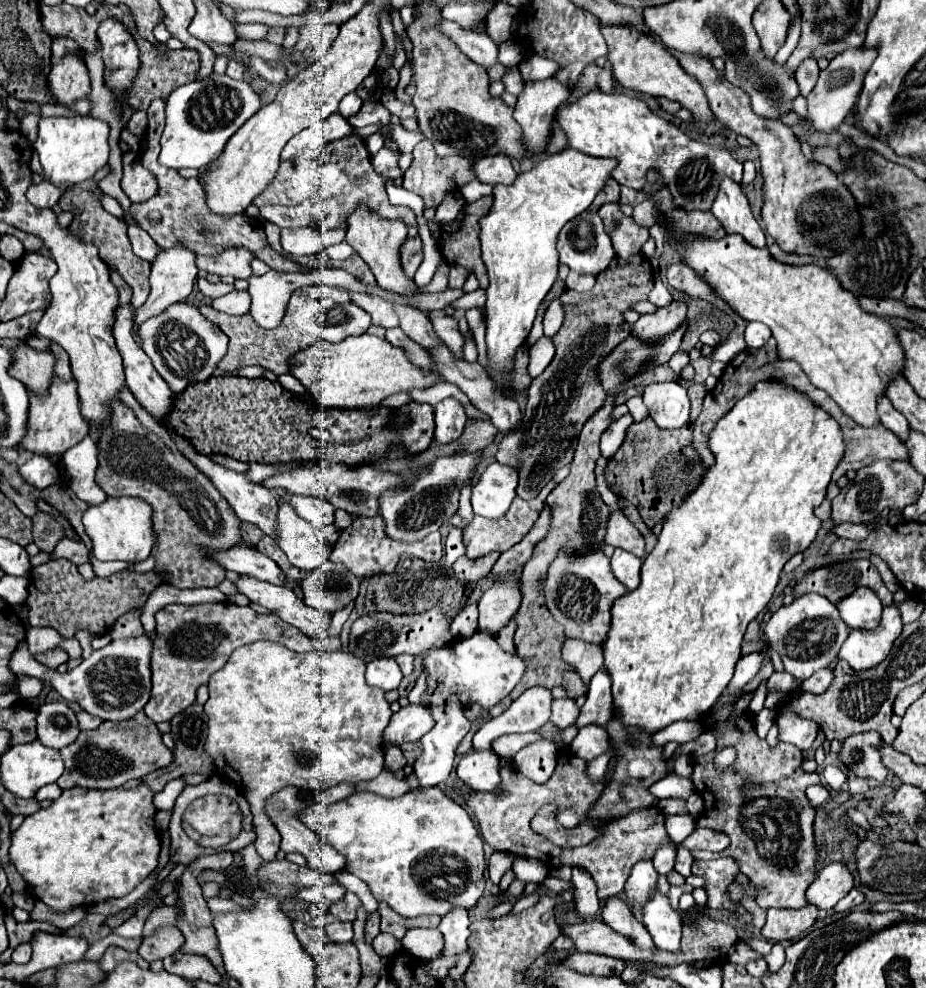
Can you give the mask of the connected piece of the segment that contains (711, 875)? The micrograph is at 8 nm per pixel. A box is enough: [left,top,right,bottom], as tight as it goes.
[693,857,751,923]

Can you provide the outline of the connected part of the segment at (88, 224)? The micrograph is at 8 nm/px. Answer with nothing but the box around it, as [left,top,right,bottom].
[69,179,151,307]

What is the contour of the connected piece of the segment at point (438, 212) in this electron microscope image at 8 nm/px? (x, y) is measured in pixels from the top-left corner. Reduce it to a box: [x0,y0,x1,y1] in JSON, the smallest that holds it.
[433,195,465,223]

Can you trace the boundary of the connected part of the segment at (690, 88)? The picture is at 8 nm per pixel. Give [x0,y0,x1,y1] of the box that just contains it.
[601,25,713,123]

